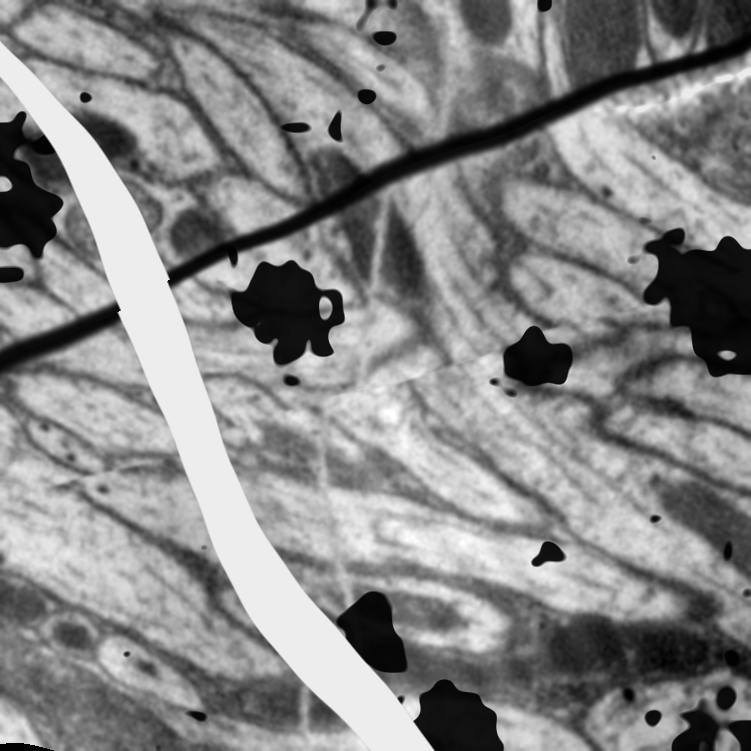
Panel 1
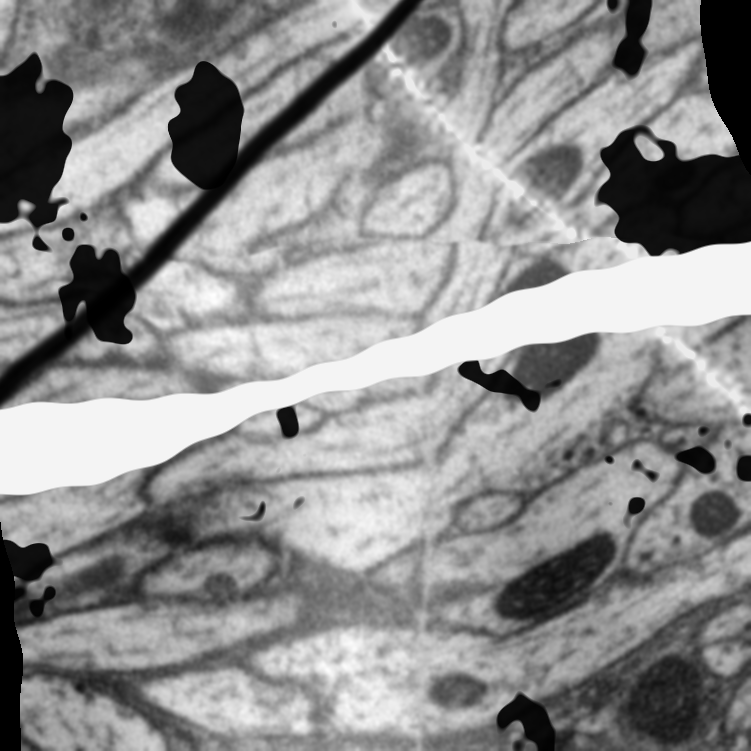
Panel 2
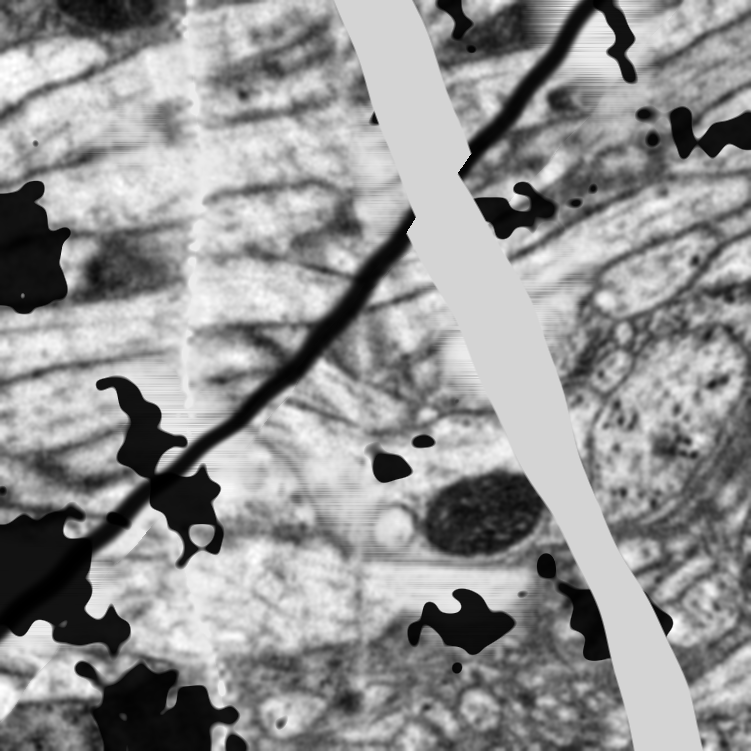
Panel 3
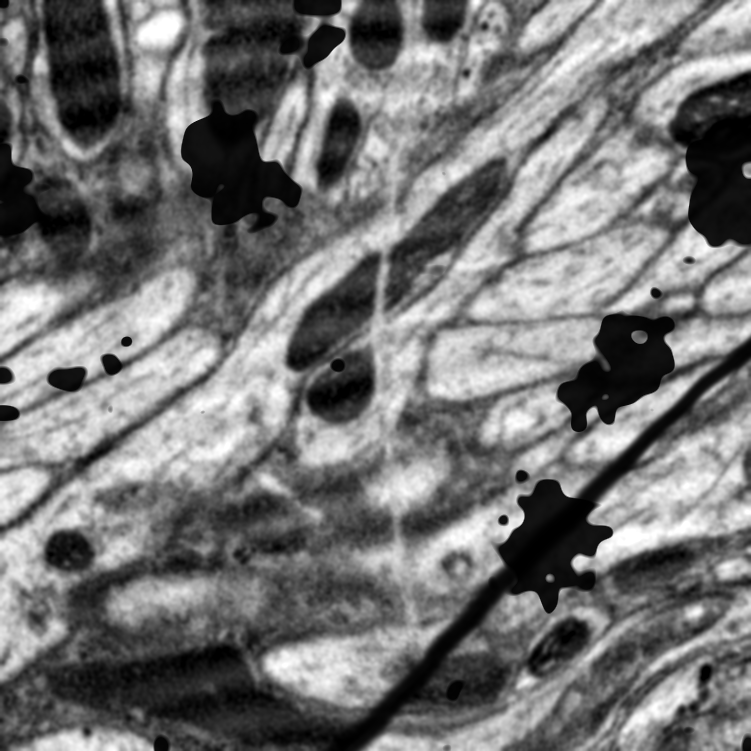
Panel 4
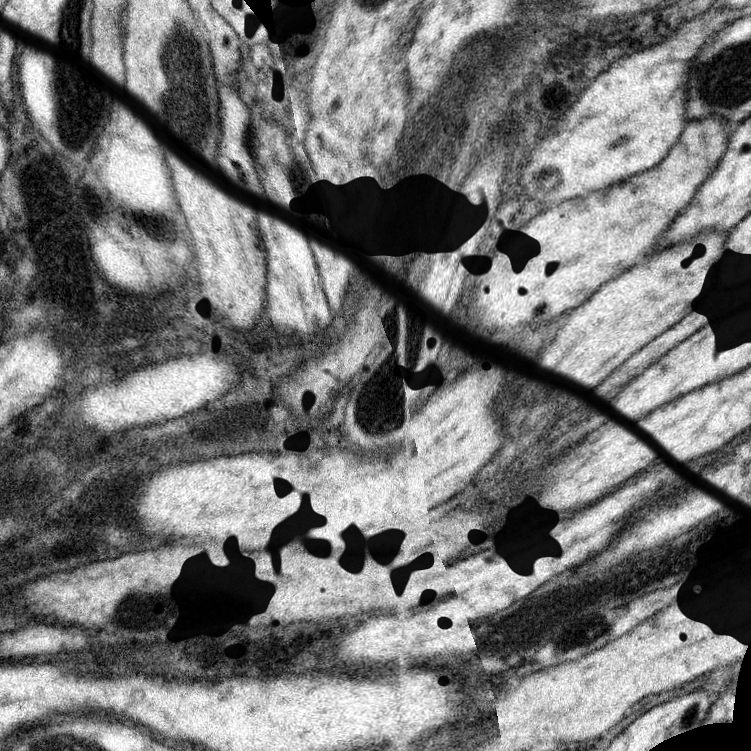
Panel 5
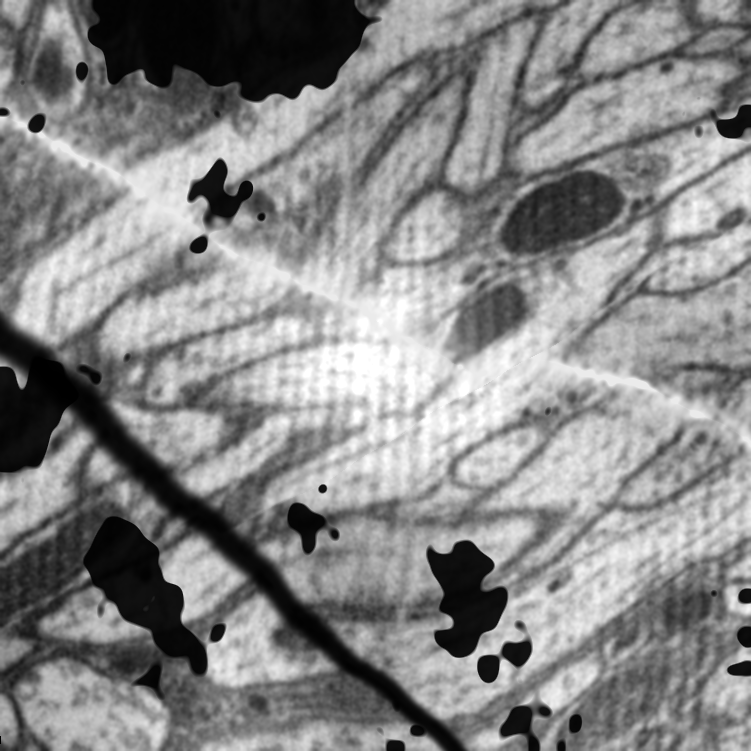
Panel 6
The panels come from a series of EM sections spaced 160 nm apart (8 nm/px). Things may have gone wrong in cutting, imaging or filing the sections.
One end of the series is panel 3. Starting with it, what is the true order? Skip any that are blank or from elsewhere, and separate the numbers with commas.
3, 2, 6, 1, 4, 5

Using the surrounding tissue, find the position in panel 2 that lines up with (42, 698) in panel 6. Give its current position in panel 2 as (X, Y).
(47, 716)

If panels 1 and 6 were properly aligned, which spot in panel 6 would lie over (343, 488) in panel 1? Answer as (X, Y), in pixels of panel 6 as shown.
(387, 509)

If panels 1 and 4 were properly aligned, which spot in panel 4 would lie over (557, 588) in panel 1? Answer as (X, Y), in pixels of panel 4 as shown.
(175, 626)

